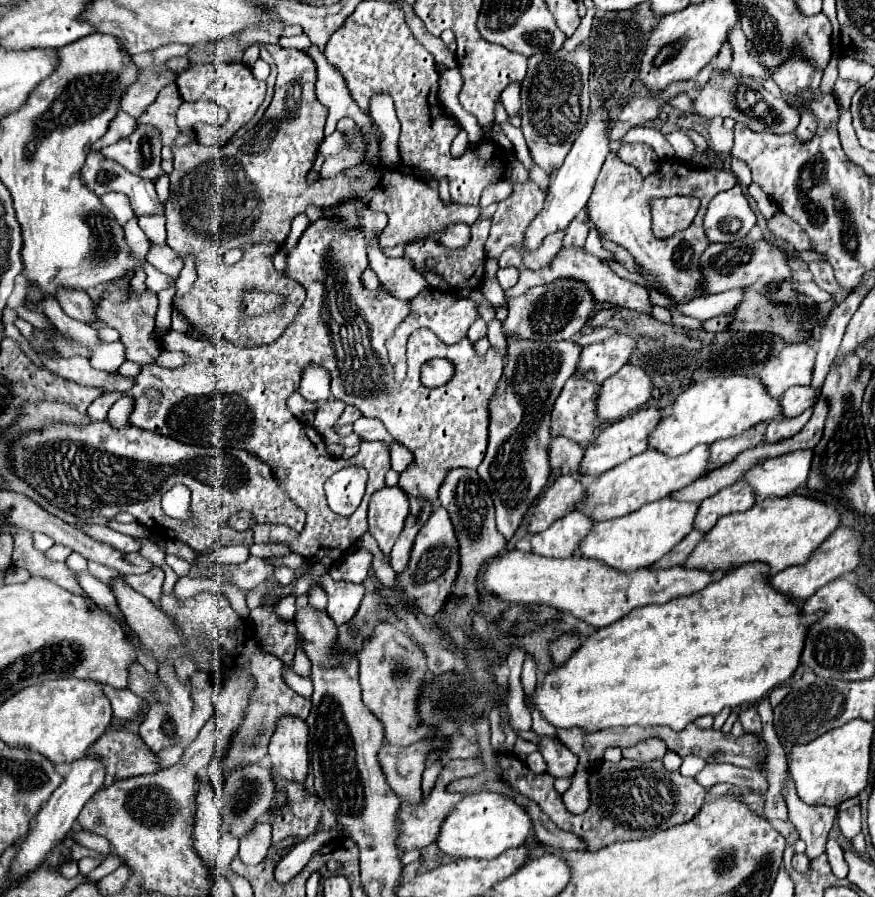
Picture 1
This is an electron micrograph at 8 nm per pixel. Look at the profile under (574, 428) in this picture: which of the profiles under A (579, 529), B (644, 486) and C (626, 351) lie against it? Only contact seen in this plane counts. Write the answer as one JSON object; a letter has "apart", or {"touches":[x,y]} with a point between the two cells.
{"A":"apart","B":"apart","C":{"touches":[589,379]}}

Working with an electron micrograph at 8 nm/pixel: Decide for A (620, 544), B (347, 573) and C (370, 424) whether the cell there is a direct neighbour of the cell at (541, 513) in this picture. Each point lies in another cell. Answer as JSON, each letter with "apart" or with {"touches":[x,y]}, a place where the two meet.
{"A":"apart","B":"apart","C":"apart"}

